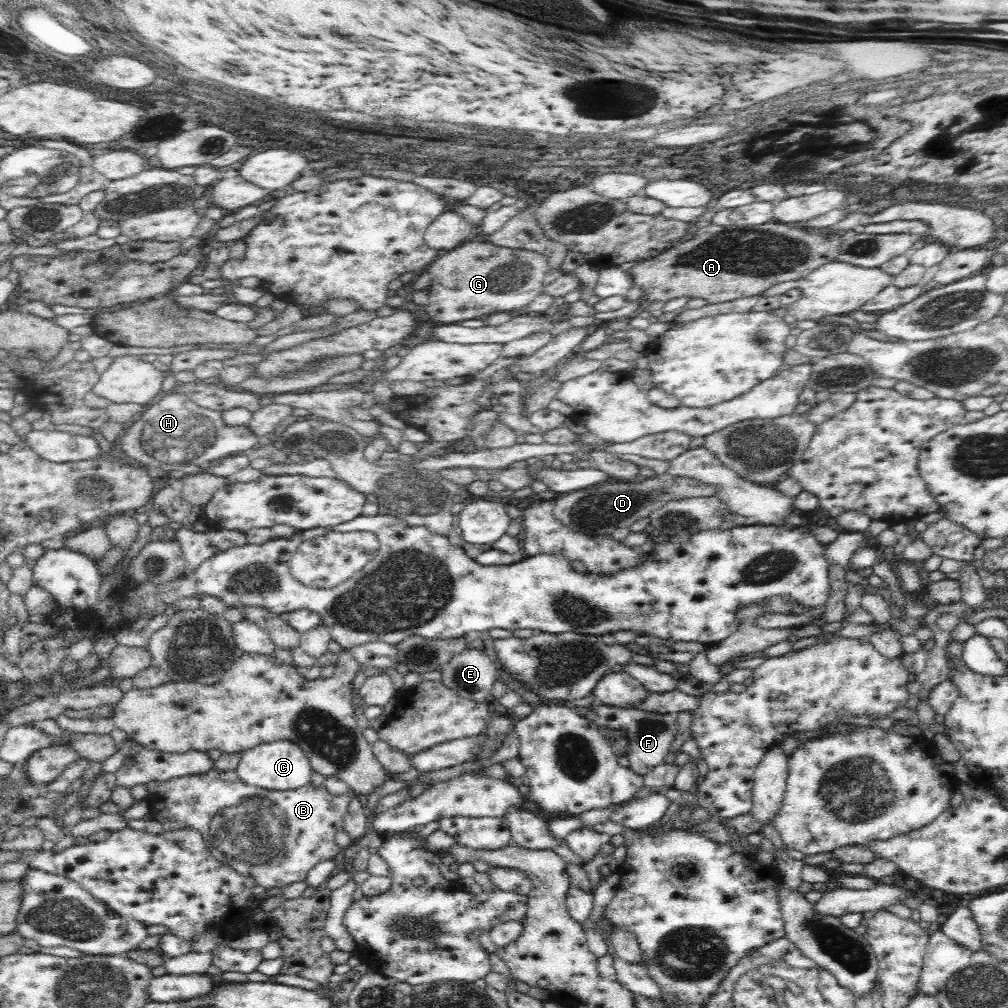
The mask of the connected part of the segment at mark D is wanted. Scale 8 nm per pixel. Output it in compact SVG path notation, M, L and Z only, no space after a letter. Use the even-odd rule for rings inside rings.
M667 472L642 480L612 480L556 498L554 517L572 532L581 532L588 536L611 534L616 528L626 528L638 520L648 518L654 510L660 510L669 500L715 496L716 491L715 486L705 482L684 476L670 476Z

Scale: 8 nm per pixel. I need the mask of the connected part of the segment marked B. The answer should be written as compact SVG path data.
M214 768L203 774L194 774L191 776L174 778L168 780L168 782L162 782L159 784L158 792L148 795L146 801L149 806L151 818L158 820L158 822L162 824L164 831L172 832L172 830L178 828L195 828L204 837L204 843L207 846L207 850L212 854L212 857L216 858L219 862L222 862L222 864L231 866L242 876L252 877L256 885L269 889L283 887L287 884L292 884L292 882L304 881L308 871L311 868L314 868L316 864L319 864L322 861L334 859L342 851L342 848L339 848L336 845L334 835L336 832L343 830L344 818L348 810L348 804L350 804L350 800L354 797L356 797L356 794L352 790L348 790L348 792L342 795L332 796L323 785L313 786L311 783L290 791L268 791L264 788L257 788L244 784L244 782L240 781L236 771L221 772Z

